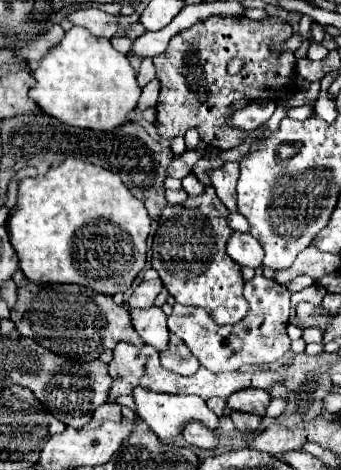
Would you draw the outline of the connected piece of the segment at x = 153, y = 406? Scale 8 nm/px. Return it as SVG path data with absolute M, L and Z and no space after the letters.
M137 386L133 390L133 400L137 404L137 416L161 438L161 440L171 440L175 436L179 436L185 428L187 422L195 420L201 422L203 426L207 426L209 430L215 430L219 426L219 420L215 416L213 410L207 408L205 400L199 396L175 396L175 394L161 394L161 392L151 392L145 390L141 386Z

